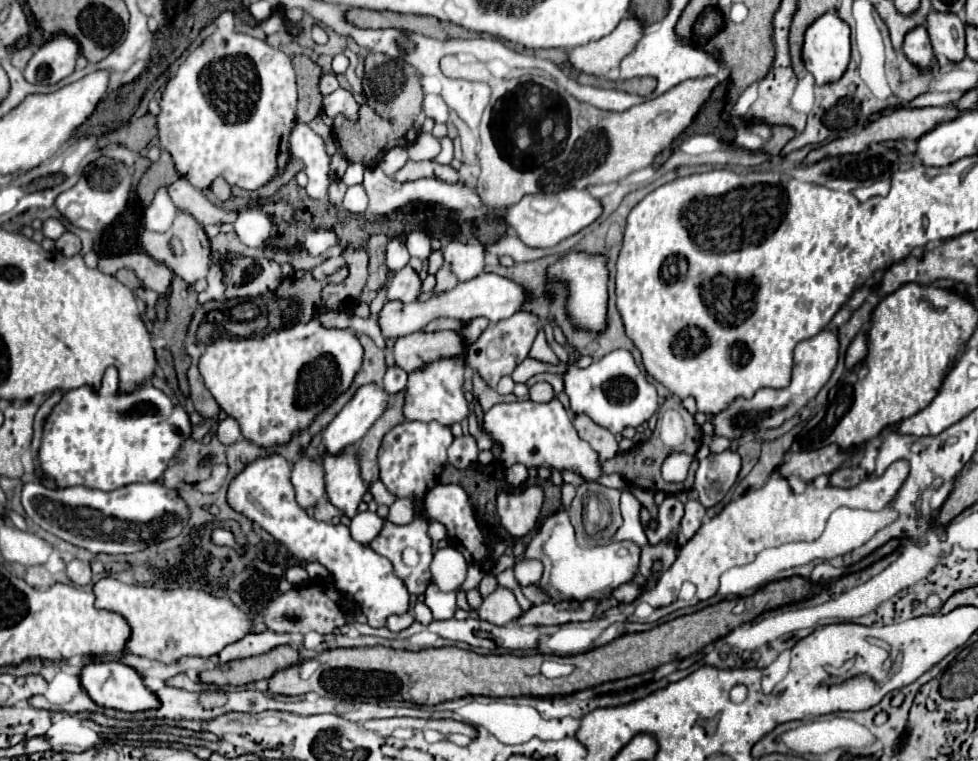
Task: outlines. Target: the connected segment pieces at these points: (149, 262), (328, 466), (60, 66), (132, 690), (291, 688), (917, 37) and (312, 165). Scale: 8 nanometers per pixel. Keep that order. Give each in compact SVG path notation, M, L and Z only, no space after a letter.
M128 253L128 255L116 255L116 257L102 257L98 261L98 269L106 275L116 275L118 269L130 269L134 275L142 281L144 287L156 291L160 297L168 291L172 281L172 271L156 263L146 253Z
M346 451L338 457L326 455L322 461L326 473L326 493L330 501L344 511L346 515L354 517L358 513L358 505L366 493L366 483L360 477L356 455Z
M60 33L46 41L28 61L24 69L24 79L38 85L56 85L70 73L74 73L76 59L80 55L80 45L74 37Z
M118 661L86 665L80 673L80 681L82 681L84 691L102 707L112 707L112 709L120 709L120 711L128 711L128 713L148 711L148 709L158 709L160 707L158 697L144 685L142 675L136 669L132 669L128 665L122 665Z
M298 667L278 671L274 677L270 677L268 683L270 683L270 691L280 695L302 695L314 689L314 685L306 685L306 681L300 679Z
M916 25L910 29L902 41L902 51L904 55L920 69L928 69L934 61L934 51L926 33L924 25Z
M296 123L290 135L290 155L304 163L308 175L308 197L326 199L330 187L330 157L324 151L320 135L316 135L308 125Z

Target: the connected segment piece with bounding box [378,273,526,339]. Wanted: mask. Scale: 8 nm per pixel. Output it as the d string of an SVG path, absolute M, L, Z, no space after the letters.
M480 273L478 277L458 283L454 289L444 291L440 295L432 295L426 301L408 303L408 305L402 305L400 301L390 301L380 311L378 323L382 327L384 337L392 337L392 339L410 335L438 317L452 317L452 319L460 319L460 321L468 321L474 317L486 317L490 323L498 323L502 319L508 319L510 315L514 315L520 309L524 295L526 293L522 291L522 287L518 283L514 283L506 277L494 275L494 273Z

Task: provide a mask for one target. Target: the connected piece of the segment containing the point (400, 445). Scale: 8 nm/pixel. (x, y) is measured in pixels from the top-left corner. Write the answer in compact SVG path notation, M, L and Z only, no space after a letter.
M404 421L396 425L382 441L378 451L380 463L380 479L396 497L424 497L434 485L438 485L438 477L446 465L446 449L452 445L454 437L448 427L438 425L436 421Z

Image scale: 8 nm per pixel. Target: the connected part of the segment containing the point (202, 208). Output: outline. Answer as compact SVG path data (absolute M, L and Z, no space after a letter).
M178 179L168 187L168 195L176 209L190 213L198 223L208 225L208 223L234 223L236 213L224 211L210 203L202 191L194 189L186 179Z

